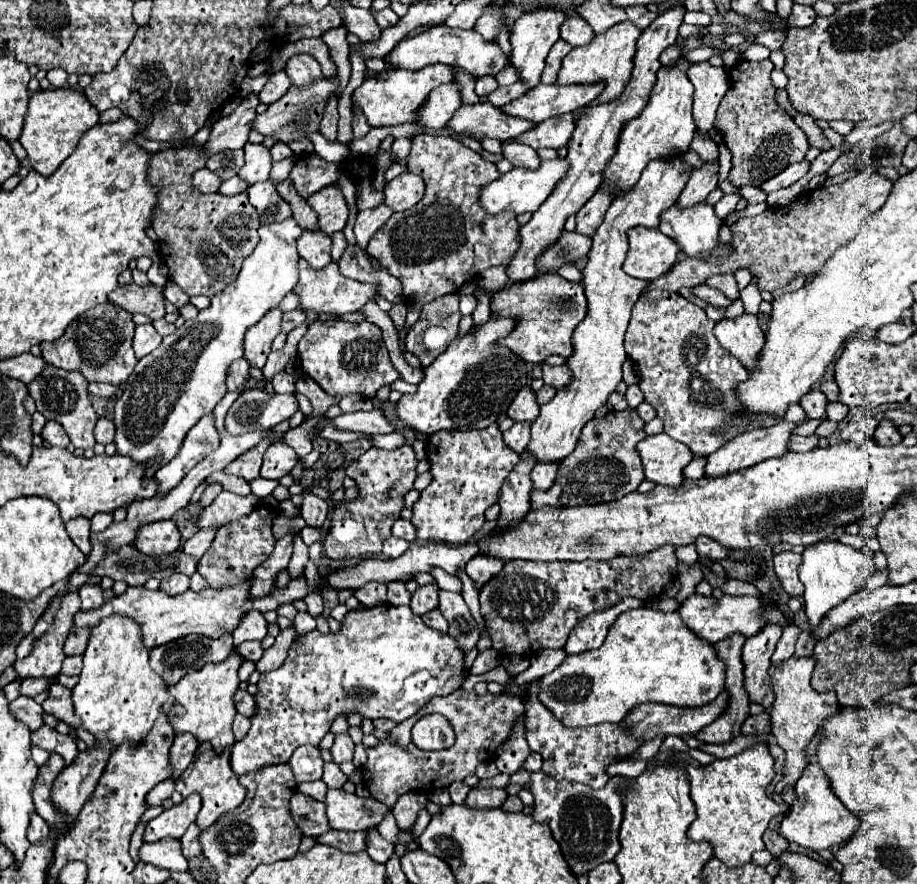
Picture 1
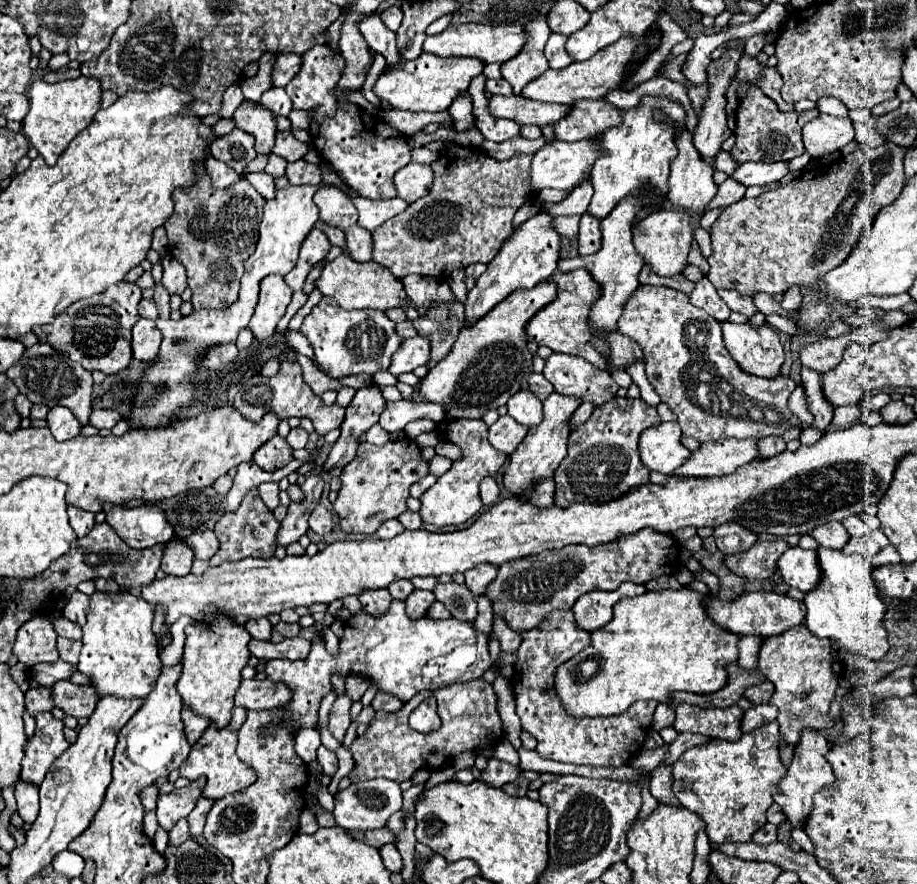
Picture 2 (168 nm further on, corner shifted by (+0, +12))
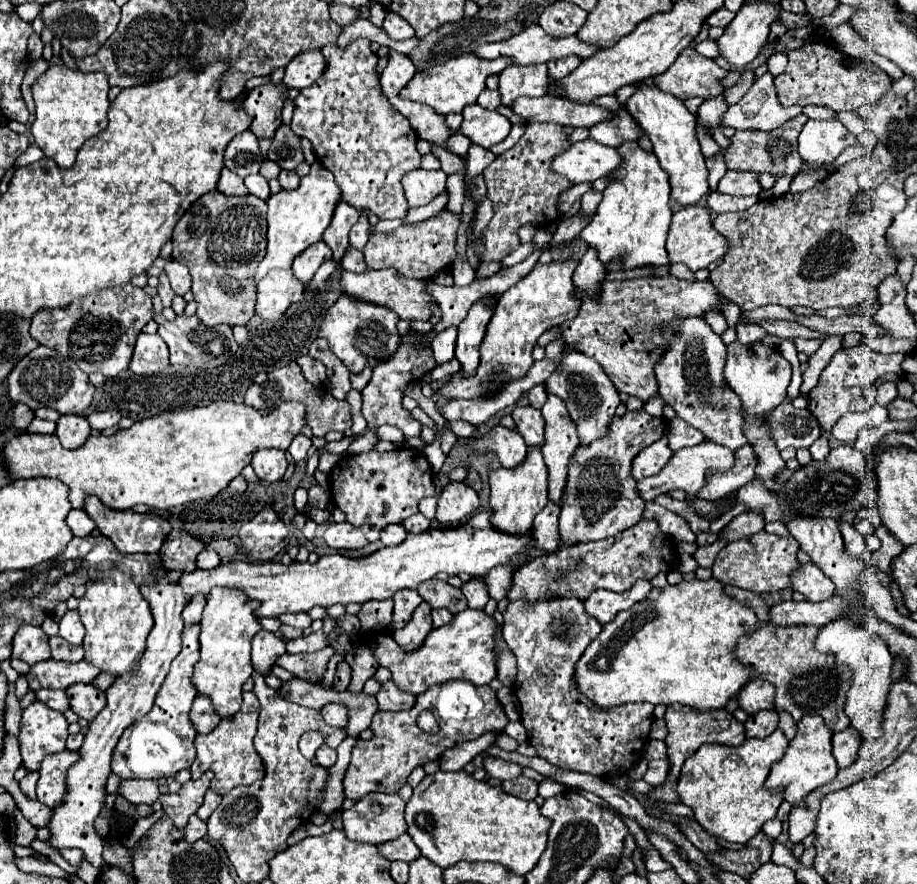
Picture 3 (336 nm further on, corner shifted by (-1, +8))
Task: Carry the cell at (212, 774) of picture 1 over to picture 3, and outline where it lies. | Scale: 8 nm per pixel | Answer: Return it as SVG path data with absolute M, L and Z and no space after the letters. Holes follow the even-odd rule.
M245 691L243 693L243 705L241 711L235 713L233 719L223 719L211 733L197 733L195 737L195 749L197 749L197 757L191 765L191 775L193 779L199 779L207 769L211 769L215 773L213 781L211 781L211 789L225 795L229 793L233 787L239 785L251 785L259 779L263 779L265 775L265 767L263 761L259 757L259 753L253 749L253 737L257 733L257 717L259 717L259 701L255 697L253 691Z

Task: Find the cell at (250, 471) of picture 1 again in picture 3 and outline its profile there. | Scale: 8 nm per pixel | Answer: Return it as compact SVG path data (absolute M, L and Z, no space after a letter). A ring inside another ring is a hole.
M217 401L205 407L193 407L183 411L169 411L157 417L149 417L133 423L129 429L119 429L115 435L91 435L79 449L67 451L61 447L55 435L31 435L23 433L9 441L3 451L3 459L15 479L23 477L57 477L69 487L69 501L73 509L83 509L87 495L97 495L111 509L131 509L133 505L147 505L157 509L171 509L177 505L193 503L203 497L213 497L233 481L251 457L259 449L275 447L287 449L295 435L305 425L305 405L281 403L277 409L259 411L243 403Z

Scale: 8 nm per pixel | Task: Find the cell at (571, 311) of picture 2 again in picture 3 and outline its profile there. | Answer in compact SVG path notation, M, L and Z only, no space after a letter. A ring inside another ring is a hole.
M671 275L641 277L633 281L603 281L601 295L597 299L589 299L581 289L577 289L577 293L583 297L583 305L575 319L569 319L561 325L563 337L567 339L567 343L575 343L579 353L585 353L587 357L593 357L595 361L599 361L607 371L609 379L615 383L617 391L635 395L643 403L659 395L653 367L661 359L661 355L669 349L669 341L663 337L663 327L673 319L705 317L707 311L721 311L723 299L725 299L711 281L683 281Z

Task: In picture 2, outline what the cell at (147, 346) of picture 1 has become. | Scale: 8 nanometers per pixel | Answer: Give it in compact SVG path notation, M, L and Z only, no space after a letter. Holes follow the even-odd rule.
M140 317L132 327L132 351L138 361L152 361L160 349L162 333L154 319Z

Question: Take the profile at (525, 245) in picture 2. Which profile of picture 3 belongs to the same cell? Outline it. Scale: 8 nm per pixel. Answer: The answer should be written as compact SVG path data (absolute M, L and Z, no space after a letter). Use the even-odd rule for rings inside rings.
M477 301L459 325L457 361L461 363L461 373L465 377L471 377L471 373L477 371L477 365L481 361L479 345L485 337L485 327L489 319L491 319L491 309L487 307L485 301Z

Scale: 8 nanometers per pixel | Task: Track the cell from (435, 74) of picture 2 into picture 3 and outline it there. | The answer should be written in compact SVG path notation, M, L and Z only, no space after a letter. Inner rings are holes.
M467 53L467 55L457 57L457 59L449 59L443 65L435 65L431 69L425 69L425 71L415 73L415 77L409 81L409 85L401 91L401 95L405 99L431 105L441 115L461 113L465 105L477 101L479 93L485 89L487 77L489 75L499 75L509 65L513 65L513 59L511 57L499 57L499 59L487 61L487 59L477 57L475 53Z

